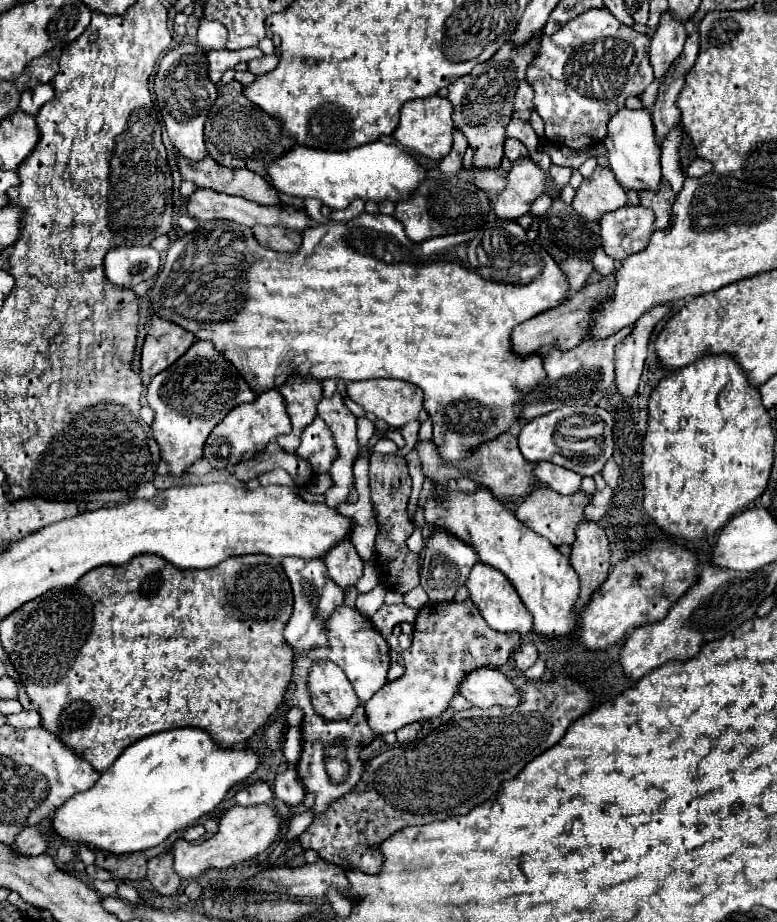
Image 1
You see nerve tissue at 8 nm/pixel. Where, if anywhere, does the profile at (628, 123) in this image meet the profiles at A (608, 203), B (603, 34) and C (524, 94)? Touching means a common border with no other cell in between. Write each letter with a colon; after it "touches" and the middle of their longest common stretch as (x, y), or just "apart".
A: touches (617, 179)
B: touches (608, 120)
C: apart

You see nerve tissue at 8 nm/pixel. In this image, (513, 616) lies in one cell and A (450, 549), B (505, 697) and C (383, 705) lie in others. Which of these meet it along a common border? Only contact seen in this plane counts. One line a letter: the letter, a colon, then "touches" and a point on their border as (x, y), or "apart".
A: touches (469, 572)
B: apart
C: touches (487, 622)

